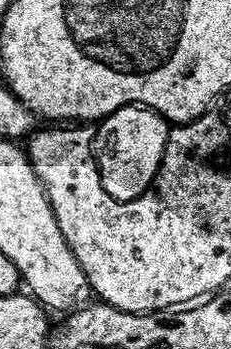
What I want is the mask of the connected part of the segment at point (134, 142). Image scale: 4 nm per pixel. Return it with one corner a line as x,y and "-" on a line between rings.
131,104
100,120
92,132
91,151
101,177
102,188
114,200
135,200
148,190
164,157
170,124
147,107

